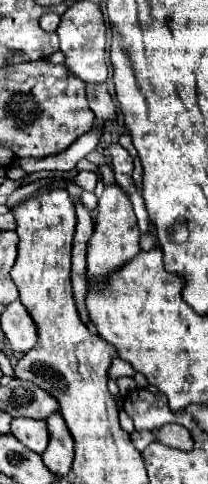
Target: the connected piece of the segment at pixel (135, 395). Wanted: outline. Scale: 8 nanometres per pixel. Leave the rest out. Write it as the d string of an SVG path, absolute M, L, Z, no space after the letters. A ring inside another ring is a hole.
M134 389L126 395L124 411L134 421L136 429L160 429L168 423L168 417L174 417L166 397L162 393L150 393L148 389Z

